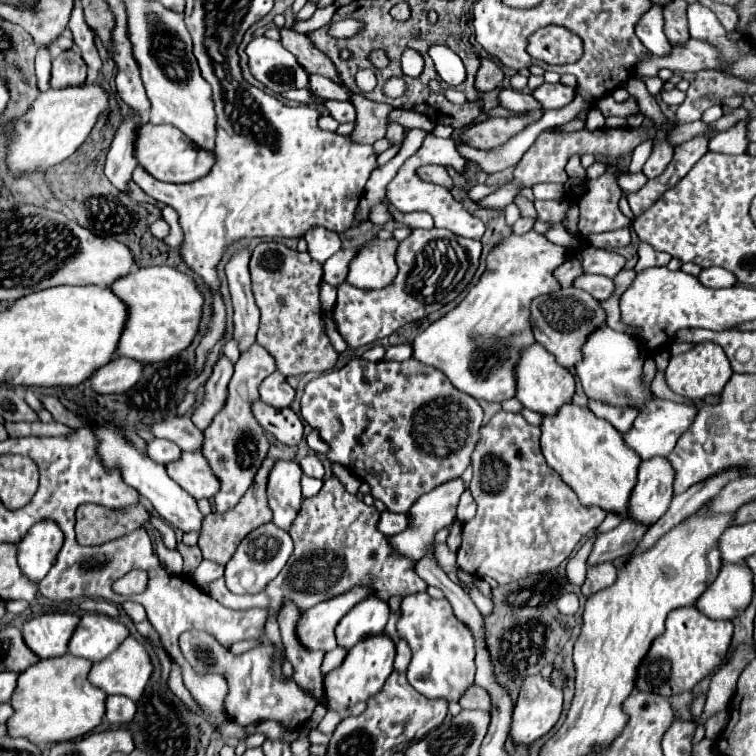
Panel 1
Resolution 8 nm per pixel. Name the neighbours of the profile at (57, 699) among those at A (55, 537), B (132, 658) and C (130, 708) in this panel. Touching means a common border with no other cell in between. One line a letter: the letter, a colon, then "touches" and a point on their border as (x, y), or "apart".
A: apart
B: touches (92, 683)
C: touches (105, 706)

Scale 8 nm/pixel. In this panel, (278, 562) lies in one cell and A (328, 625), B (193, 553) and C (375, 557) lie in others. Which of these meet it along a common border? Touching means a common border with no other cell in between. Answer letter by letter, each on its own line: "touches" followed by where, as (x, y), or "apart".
A: apart
B: apart
C: touches (269, 581)

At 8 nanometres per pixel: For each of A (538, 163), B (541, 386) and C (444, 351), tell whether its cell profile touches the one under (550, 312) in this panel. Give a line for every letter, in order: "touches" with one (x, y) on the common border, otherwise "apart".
A: apart
B: touches (552, 355)
C: touches (529, 311)

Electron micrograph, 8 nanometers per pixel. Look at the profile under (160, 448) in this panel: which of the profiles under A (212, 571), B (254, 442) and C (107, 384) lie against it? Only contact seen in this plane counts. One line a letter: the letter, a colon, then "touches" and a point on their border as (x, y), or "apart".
A: apart
B: apart
C: apart

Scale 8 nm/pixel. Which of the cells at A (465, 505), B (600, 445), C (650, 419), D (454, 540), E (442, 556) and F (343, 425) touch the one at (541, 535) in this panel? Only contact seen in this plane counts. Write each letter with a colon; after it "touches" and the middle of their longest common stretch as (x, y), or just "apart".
A: touches (475, 505)
B: touches (560, 476)
C: apart
D: touches (461, 538)
E: touches (456, 561)
F: touches (476, 442)

